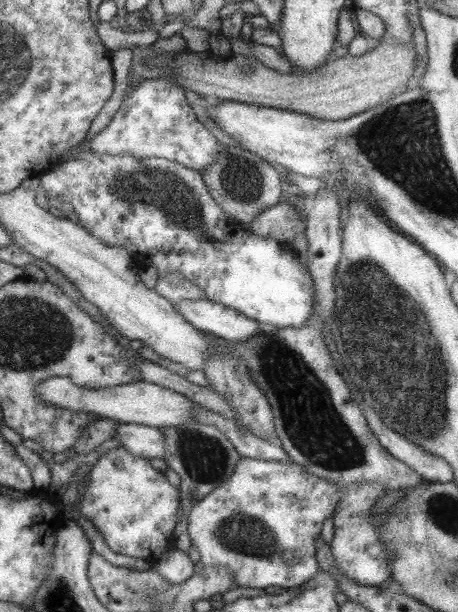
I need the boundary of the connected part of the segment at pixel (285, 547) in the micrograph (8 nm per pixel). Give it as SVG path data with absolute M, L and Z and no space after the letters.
M240 456L229 479L219 484L219 486L216 486L209 494L207 494L207 496L199 499L191 507L191 510L187 515L187 528L190 542L197 549L202 564L205 567L213 565L219 565L220 568L223 568L223 566L227 567L234 574L236 587L265 588L266 586L279 586L287 589L289 587L304 584L312 578L312 576L320 570L316 559L316 540L318 540L323 523L332 516L332 513L337 506L339 495L333 482L327 481L325 478L317 478L311 475L312 474L309 473L304 466L294 463L293 461L287 464Z

